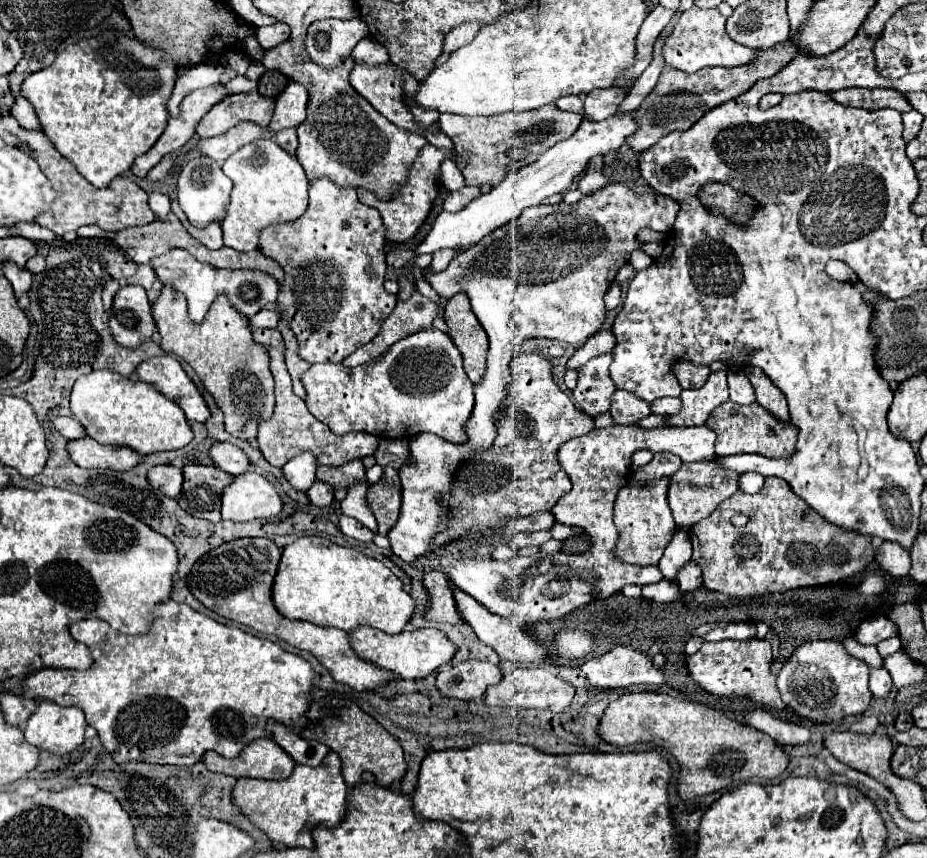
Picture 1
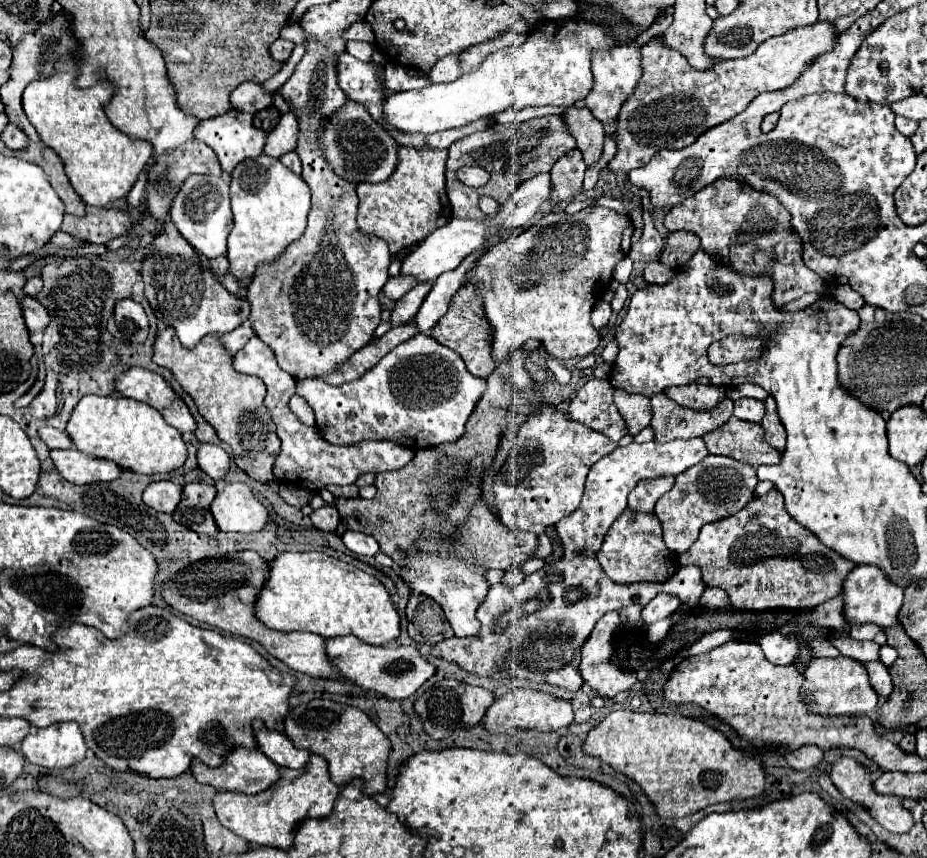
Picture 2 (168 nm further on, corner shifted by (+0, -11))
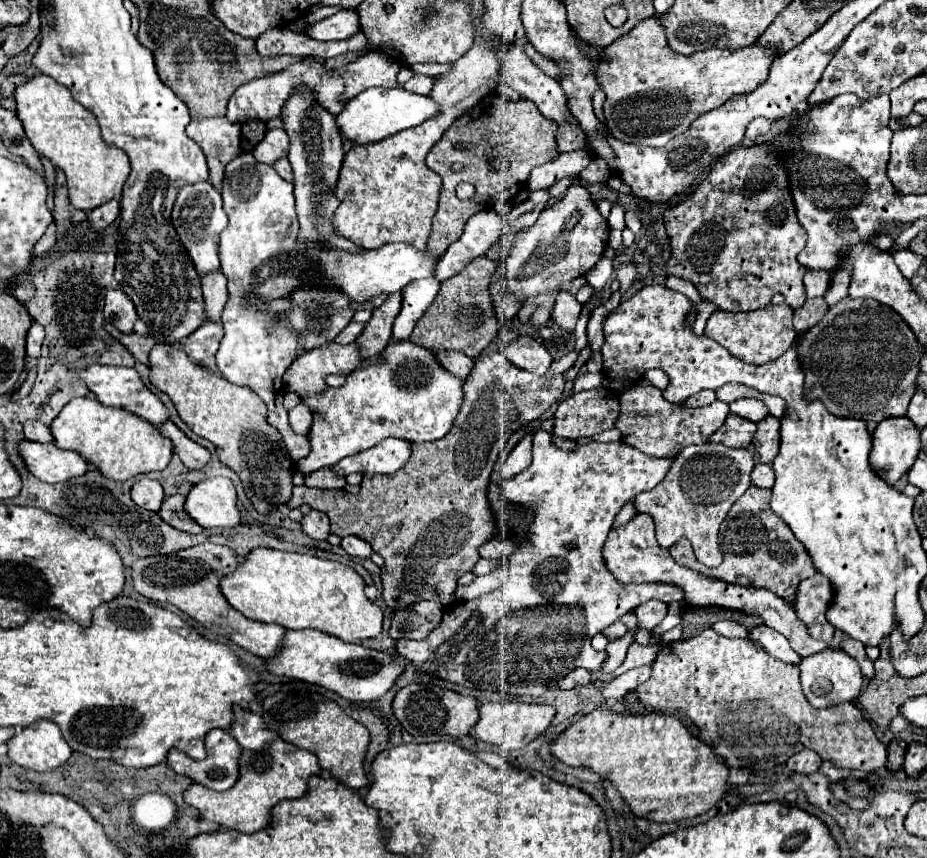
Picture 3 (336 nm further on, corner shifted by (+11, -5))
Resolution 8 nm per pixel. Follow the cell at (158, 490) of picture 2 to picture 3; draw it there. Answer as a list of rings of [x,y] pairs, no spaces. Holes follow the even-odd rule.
[[[142,479],[132,487],[132,501],[148,511],[160,511],[160,505],[164,501],[164,491],[160,481],[154,479]]]

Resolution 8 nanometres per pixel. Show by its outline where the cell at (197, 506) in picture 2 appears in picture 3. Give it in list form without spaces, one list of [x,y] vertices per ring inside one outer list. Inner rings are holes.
[[[172,495],[172,497],[168,497],[168,499],[162,503],[162,509],[158,511],[158,515],[162,517],[162,521],[166,521],[168,525],[172,525],[174,529],[180,529],[180,531],[184,531],[184,533],[198,535],[198,533],[202,533],[204,529],[202,529],[198,523],[194,523],[190,517],[186,517],[184,501],[186,501],[186,497],[182,497],[182,495]]]

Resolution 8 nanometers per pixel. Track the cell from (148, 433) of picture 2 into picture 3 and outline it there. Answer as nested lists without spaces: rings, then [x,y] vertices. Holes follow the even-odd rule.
[[[76,397],[50,425],[54,445],[64,451],[76,451],[90,461],[110,481],[126,481],[140,473],[166,469],[172,457],[172,443],[160,431],[124,409],[104,407],[98,399]]]

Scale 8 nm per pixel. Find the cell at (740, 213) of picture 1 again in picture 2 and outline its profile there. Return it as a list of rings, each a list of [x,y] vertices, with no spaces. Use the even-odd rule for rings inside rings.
[[[719,179],[683,203],[675,205],[665,215],[665,227],[669,231],[693,231],[701,237],[701,247],[713,255],[729,259],[731,265],[745,275],[769,273],[775,281],[773,301],[775,305],[785,305],[805,293],[823,293],[825,281],[805,267],[801,259],[801,239],[791,231],[791,215],[785,207],[765,195],[755,193],[755,189],[741,185],[733,179]]]

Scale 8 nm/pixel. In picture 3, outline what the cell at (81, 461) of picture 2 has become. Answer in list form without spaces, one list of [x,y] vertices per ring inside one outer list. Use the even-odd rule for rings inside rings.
[[[20,441],[20,457],[28,465],[28,471],[44,483],[60,483],[72,477],[80,477],[88,469],[88,461],[74,453],[62,451],[54,443]]]

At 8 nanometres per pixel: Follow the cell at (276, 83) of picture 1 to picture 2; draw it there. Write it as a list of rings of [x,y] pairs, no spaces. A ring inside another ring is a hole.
[[[271,105],[271,107],[267,107],[267,109],[263,109],[263,111],[257,111],[257,113],[255,113],[255,125],[257,125],[257,127],[261,127],[263,131],[271,131],[271,127],[275,127],[275,125],[277,125],[279,117],[281,117],[279,109]]]

